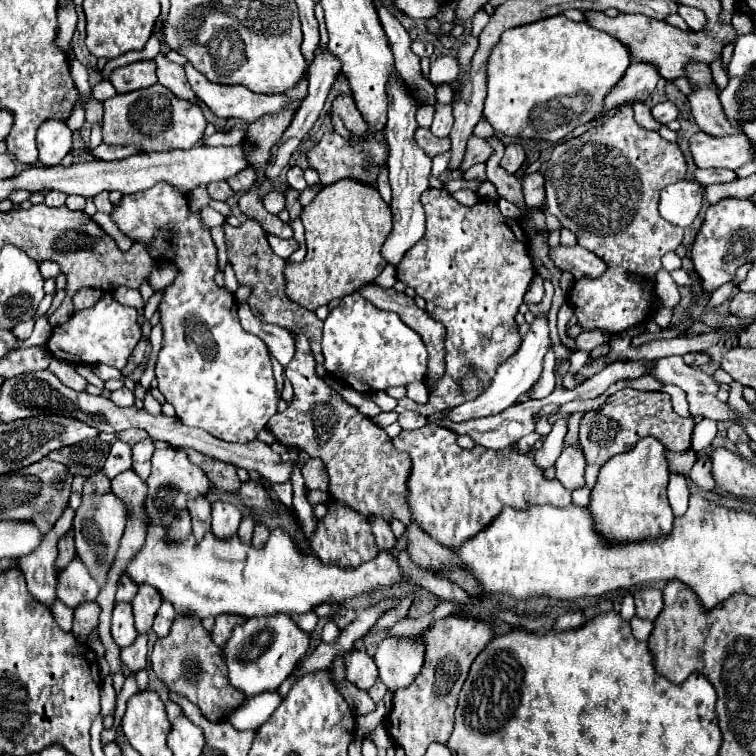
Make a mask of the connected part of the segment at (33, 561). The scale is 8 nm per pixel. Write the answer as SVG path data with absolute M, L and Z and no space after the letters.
M50 531L44 535L40 547L30 555L18 561L20 571L26 577L28 591L34 599L44 605L52 605L56 601L56 581L58 581L58 537L52 537Z

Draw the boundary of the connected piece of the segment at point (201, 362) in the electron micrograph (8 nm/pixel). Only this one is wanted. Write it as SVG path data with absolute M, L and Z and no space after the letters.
M158 183L152 189L140 191L136 195L124 195L122 203L114 207L112 219L132 241L140 239L146 242L150 248L148 253L154 259L164 259L180 269L174 283L164 289L164 299L158 307L164 329L164 343L156 361L160 393L170 405L174 405L176 417L182 423L188 423L188 427L200 427L228 443L250 443L266 427L270 417L278 413L280 395L276 391L276 379L272 375L266 343L240 327L234 295L214 283L218 259L210 231L202 227L200 215L190 211L186 199L166 183Z

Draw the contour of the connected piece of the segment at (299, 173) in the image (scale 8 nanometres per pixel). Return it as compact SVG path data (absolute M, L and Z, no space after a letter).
M292 167L292 169L288 171L288 183L290 183L290 187L296 189L298 193L302 193L302 191L308 187L308 183L306 183L306 179L304 179L304 171L302 171L300 167Z

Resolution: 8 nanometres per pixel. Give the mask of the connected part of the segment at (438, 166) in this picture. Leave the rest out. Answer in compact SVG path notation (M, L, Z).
M450 151L434 157L432 159L431 175L438 177L443 171L445 171L450 161L450 157Z

